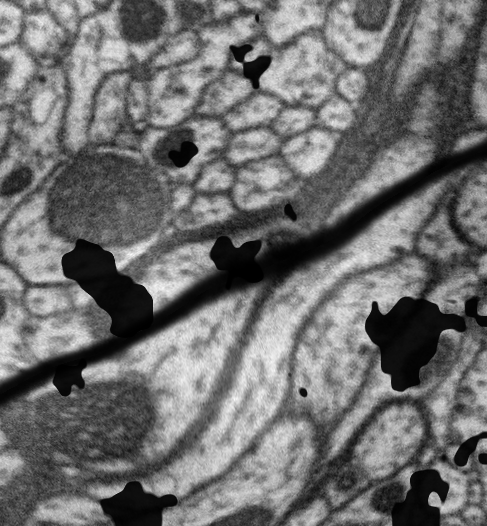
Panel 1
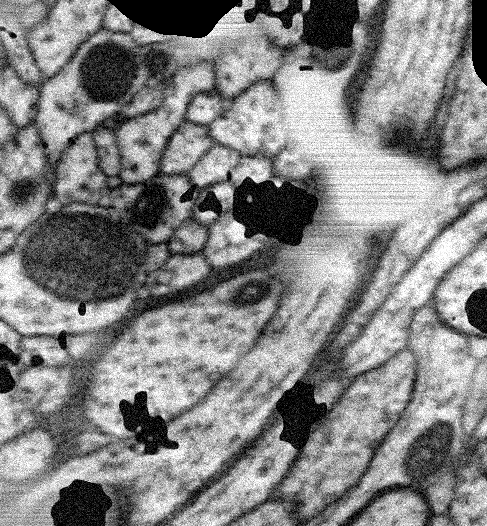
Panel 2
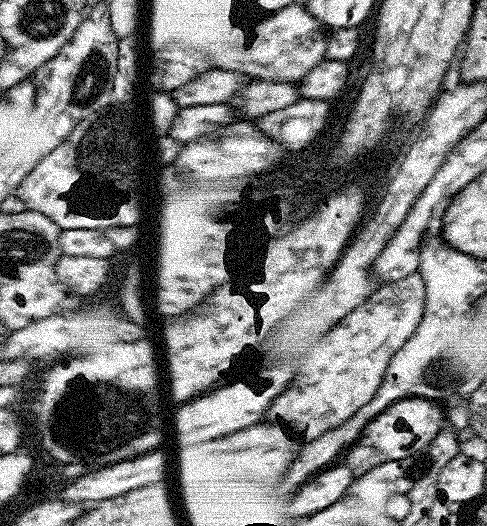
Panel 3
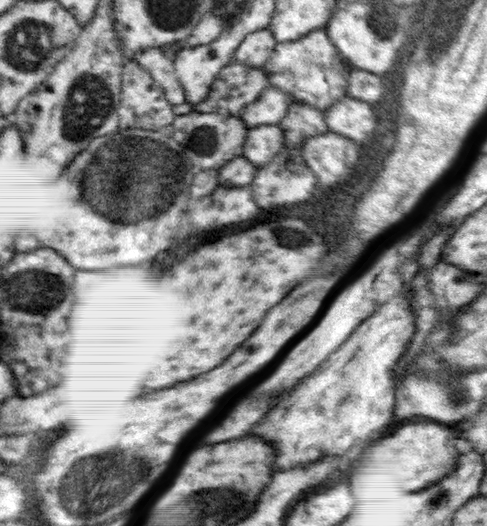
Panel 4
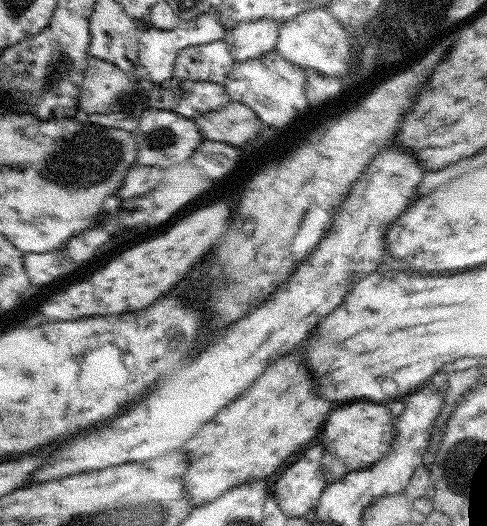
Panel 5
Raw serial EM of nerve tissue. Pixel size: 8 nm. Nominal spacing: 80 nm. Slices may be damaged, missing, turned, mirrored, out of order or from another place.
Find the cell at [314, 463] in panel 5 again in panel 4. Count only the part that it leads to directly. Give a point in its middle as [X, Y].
[319, 514]

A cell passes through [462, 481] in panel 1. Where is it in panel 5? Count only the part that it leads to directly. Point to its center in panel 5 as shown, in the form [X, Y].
[389, 512]

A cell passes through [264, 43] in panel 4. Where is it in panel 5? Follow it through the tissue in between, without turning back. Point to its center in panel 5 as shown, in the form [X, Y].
[207, 64]

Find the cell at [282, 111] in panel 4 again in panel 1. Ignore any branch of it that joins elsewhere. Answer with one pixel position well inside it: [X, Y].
[259, 112]

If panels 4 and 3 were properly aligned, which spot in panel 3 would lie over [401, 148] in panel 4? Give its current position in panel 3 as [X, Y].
[361, 96]

